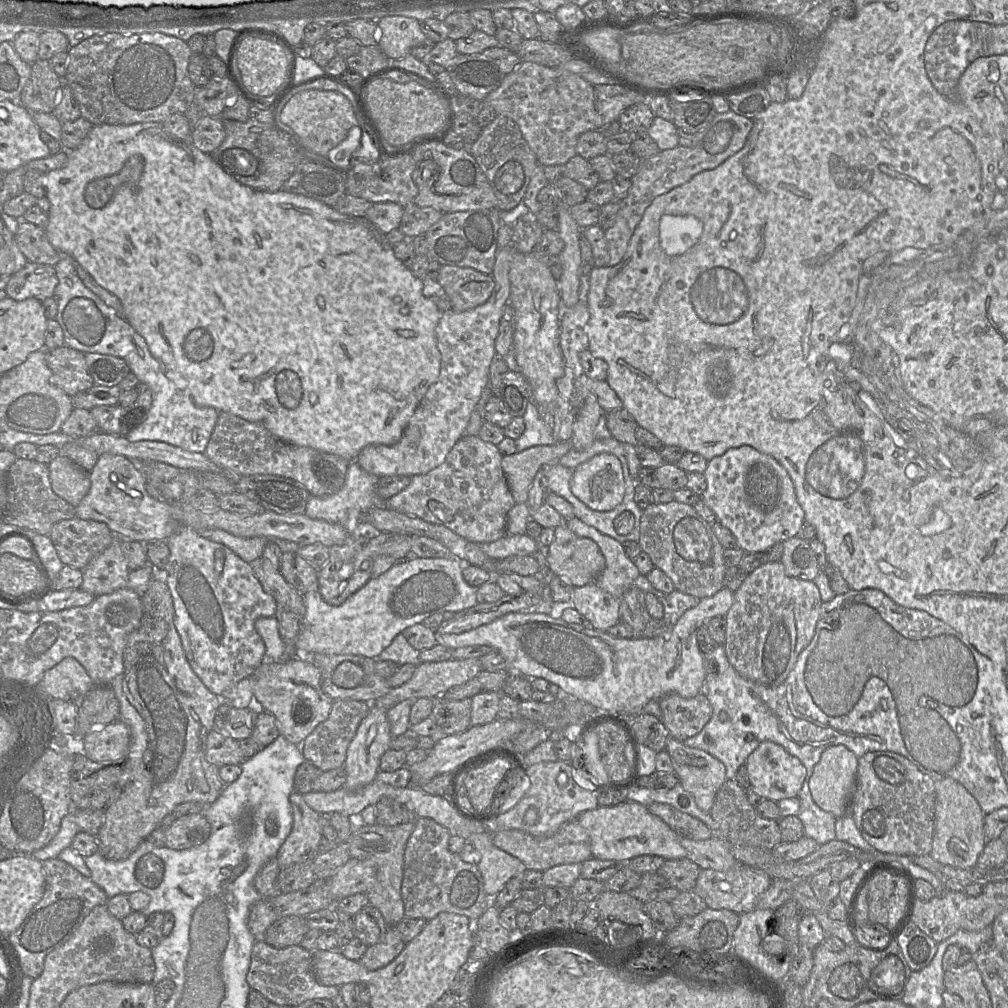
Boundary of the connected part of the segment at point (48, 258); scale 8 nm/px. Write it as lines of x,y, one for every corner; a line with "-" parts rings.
20,220
14,240
28,262
54,266
62,258
46,236
44,229

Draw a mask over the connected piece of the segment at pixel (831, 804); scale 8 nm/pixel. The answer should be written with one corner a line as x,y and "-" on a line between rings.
838,744
828,747
815,765
809,781
809,788
815,803
823,810
832,813
836,819
849,811
857,782
857,756
846,746

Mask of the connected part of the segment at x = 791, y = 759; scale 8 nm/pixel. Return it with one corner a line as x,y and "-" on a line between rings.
772,741
760,742
745,764
754,790
775,802
797,796
806,776
801,761

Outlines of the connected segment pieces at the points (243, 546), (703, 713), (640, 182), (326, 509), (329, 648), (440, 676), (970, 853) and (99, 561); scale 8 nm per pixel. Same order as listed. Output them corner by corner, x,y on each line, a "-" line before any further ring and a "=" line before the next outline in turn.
206,529
199,533
204,538
227,546
248,563
262,557
264,548
268,543
268,539
265,537
238,537
221,529
=
701,692
695,697
684,698
678,694
667,694
659,699
662,711
661,721
670,737
680,741
697,735
710,721
712,706
=
731,109
723,114
717,113
710,125
699,132
700,141
695,147
687,148
679,145
643,159
639,170
631,179
628,196
620,202
614,225
605,231
609,251
608,266
615,266
623,259
637,225
656,197
689,182
700,172
717,168
729,157
739,152
746,143
753,124
753,119
736,114
=
351,461
346,479
340,490
328,496
311,495
306,506
305,515
311,519
320,519
342,526
362,527
361,521
365,512
372,508
385,508
385,501
377,493
379,477
363,470
356,461
=
409,557
406,561
395,563
388,571
376,578
370,578
366,584
348,597
341,605
333,606
322,598
319,590
303,595
306,612
300,622
300,632
296,641
296,655
311,653
357,655
377,659
393,638
406,628
435,613
458,612
478,603
476,588
469,585
462,575
463,565
459,560
446,558
=
479,658
421,662
413,676
402,685
391,688
371,704
390,709
407,699
436,699
454,686
461,685
483,671
=
952,778
935,781
935,829
930,856
956,868
973,868
986,845
980,805
969,791
=
115,537
113,542
83,569
83,582
80,589
99,597
127,587
130,569
121,548
121,539
124,538

